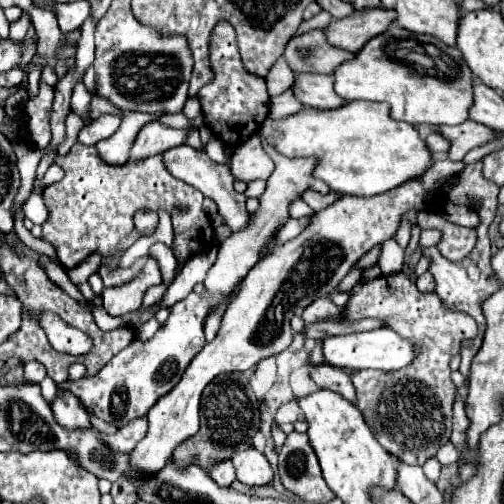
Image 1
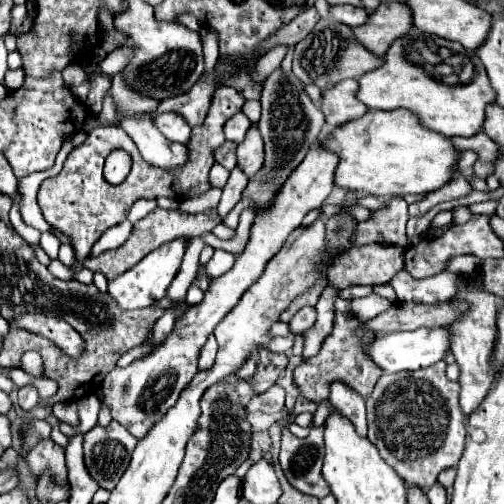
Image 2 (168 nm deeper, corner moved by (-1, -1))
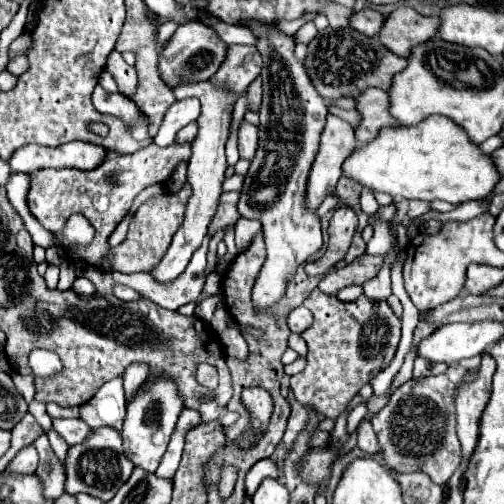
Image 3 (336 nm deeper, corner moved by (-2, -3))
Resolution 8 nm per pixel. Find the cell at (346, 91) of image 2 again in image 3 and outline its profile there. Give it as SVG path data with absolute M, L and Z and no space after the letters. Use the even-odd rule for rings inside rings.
M368 88L358 100L358 110L362 114L362 124L356 130L356 144L362 148L364 144L376 138L380 128L396 128L400 126L394 116L388 112L388 92L380 88Z

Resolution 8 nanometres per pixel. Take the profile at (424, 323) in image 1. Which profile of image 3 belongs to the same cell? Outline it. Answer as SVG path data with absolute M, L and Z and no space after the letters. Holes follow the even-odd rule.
M446 374L428 376L420 382L408 380L390 398L390 402L372 418L374 432L382 446L384 462L396 472L422 470L434 484L446 484L460 464L462 448L456 436L454 384Z

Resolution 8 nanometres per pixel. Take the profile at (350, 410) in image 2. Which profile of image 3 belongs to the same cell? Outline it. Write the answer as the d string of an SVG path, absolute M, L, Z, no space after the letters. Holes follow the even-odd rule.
M362 422L358 426L358 448L364 450L366 454L380 452L380 444L378 444L378 438L376 438L370 422Z

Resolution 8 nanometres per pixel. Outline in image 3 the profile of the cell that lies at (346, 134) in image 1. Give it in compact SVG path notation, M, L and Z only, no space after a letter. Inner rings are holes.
M430 116L418 126L380 130L376 140L356 150L344 162L344 176L358 180L370 190L386 192L392 198L416 198L426 202L446 200L454 206L488 198L502 178L492 156L480 152L466 132L444 116Z

